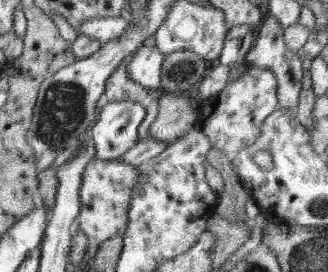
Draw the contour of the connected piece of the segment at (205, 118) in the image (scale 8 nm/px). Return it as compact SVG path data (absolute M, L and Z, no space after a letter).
M252 65L243 71L242 79L232 81L214 97L199 100L197 129L210 140L211 148L231 156L256 142L262 124L279 105L274 75L266 68Z

